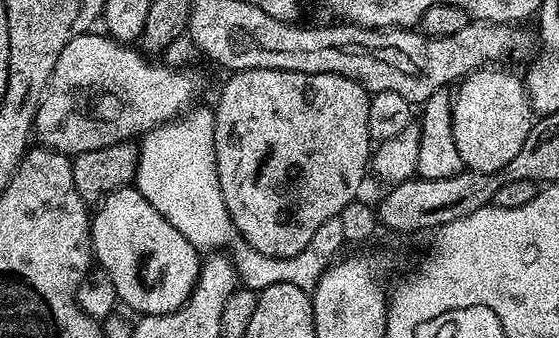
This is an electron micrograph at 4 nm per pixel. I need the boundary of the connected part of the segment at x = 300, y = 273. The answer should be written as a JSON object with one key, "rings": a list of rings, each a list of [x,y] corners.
{"rings":[[[194,107],[179,118],[167,121],[150,130],[138,145],[138,170],[133,184],[192,243],[199,251],[229,251],[239,282],[247,289],[255,291],[272,283],[296,283],[296,287],[313,290],[328,264],[310,248],[291,257],[269,257],[260,255],[236,231],[230,222],[228,207],[224,207],[224,195],[220,195],[220,179],[216,171],[216,151],[214,150],[214,113],[211,108]]]}

